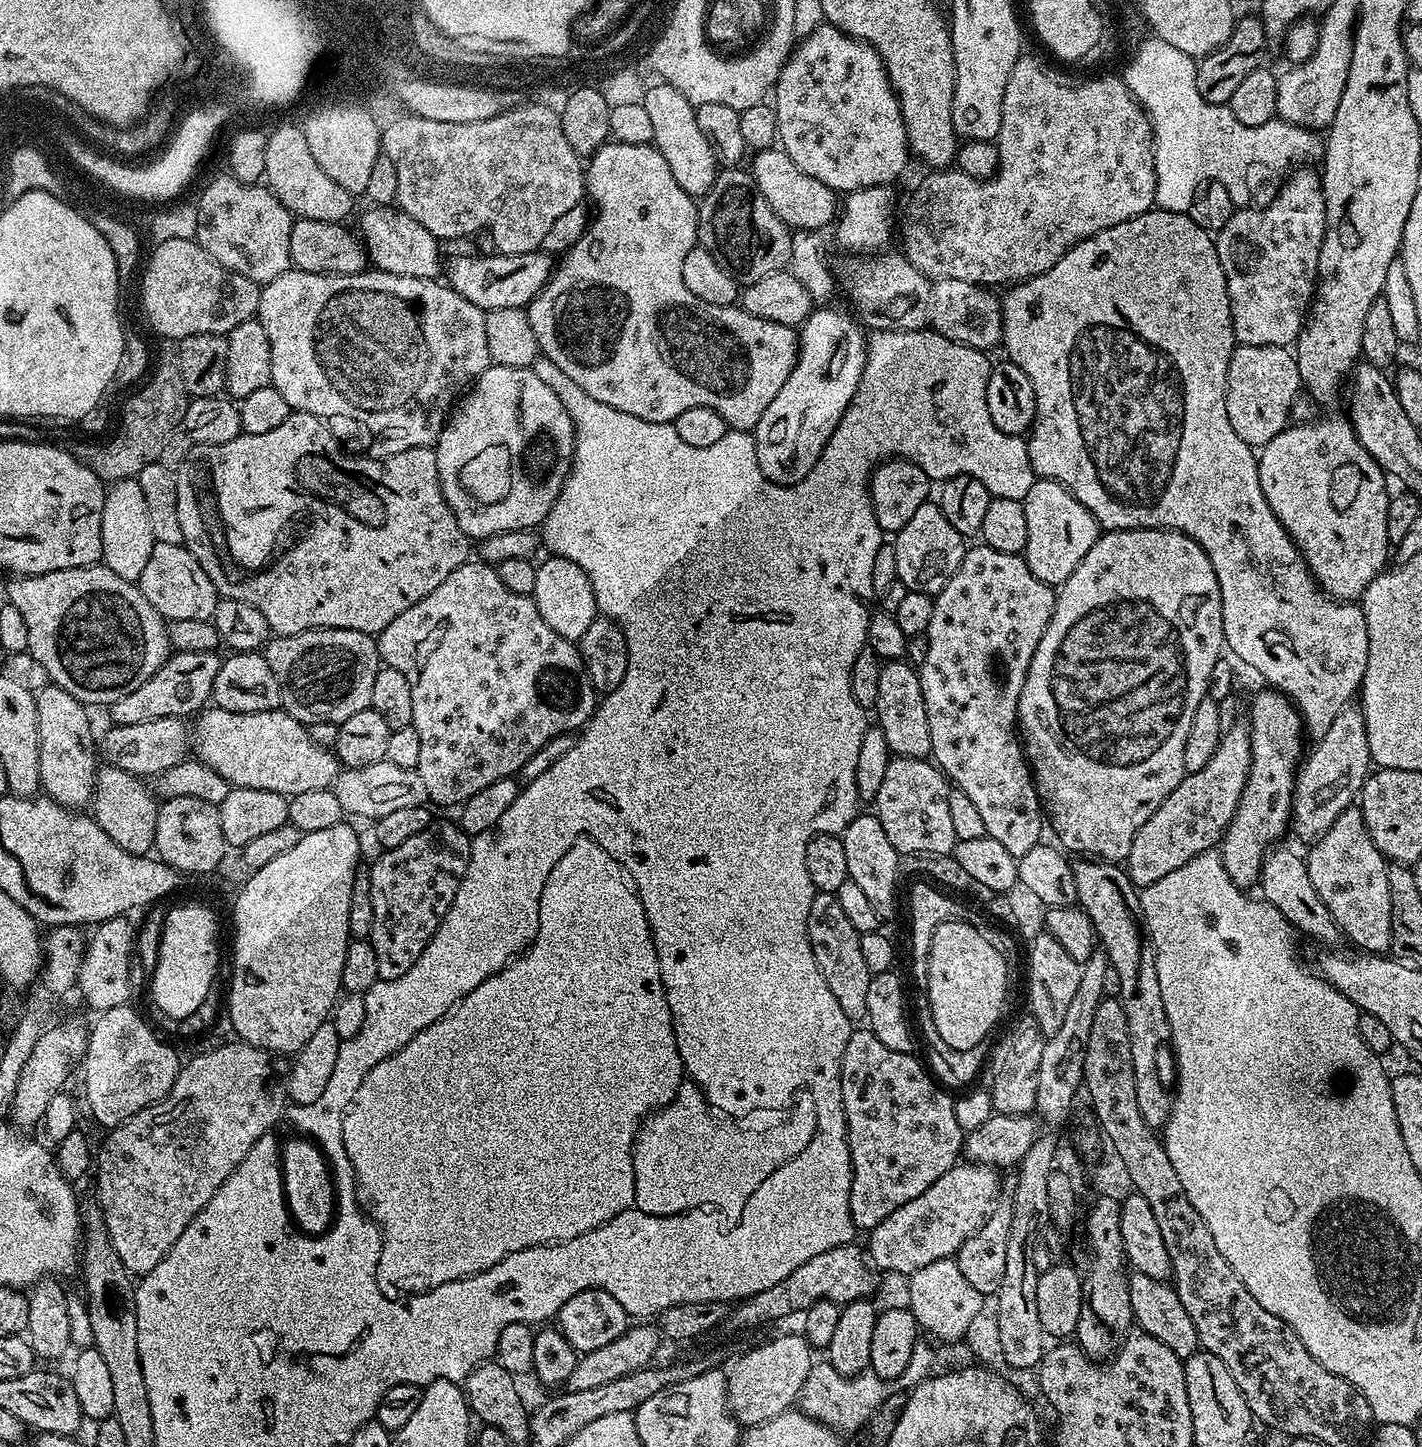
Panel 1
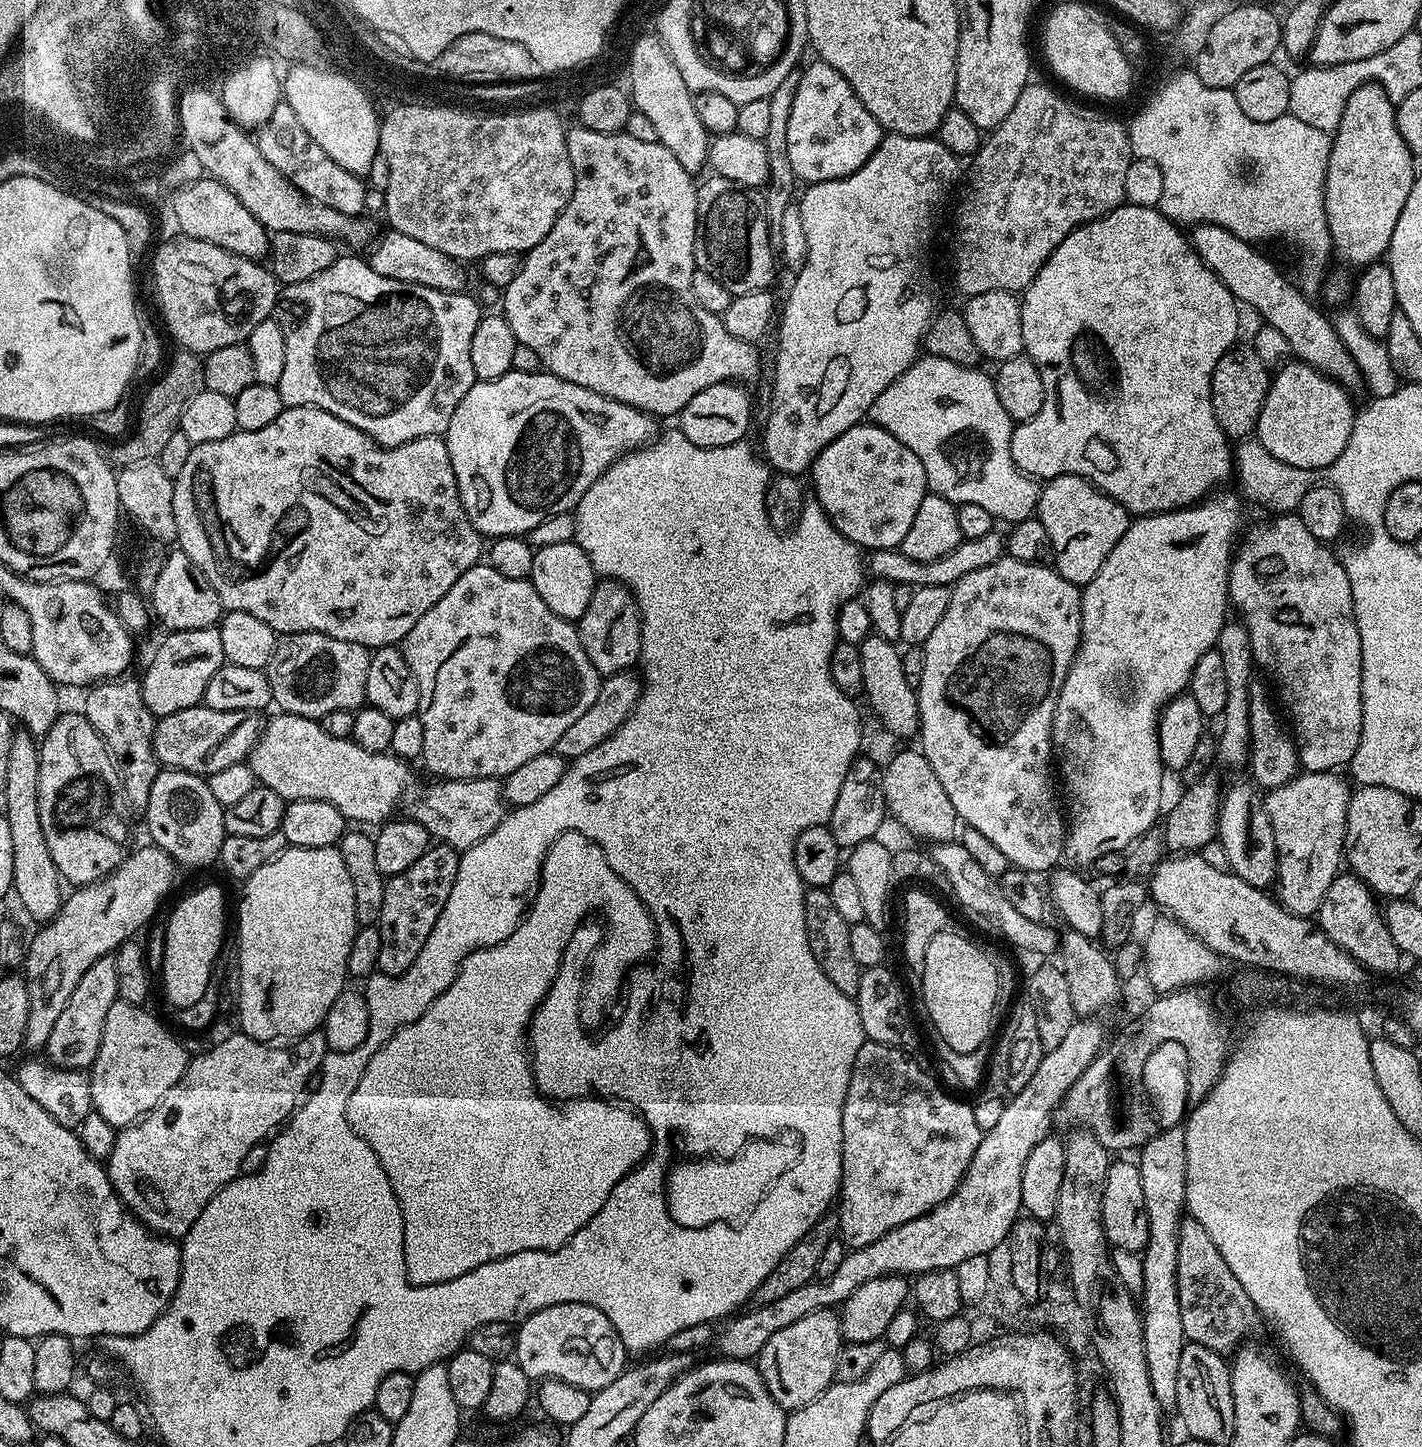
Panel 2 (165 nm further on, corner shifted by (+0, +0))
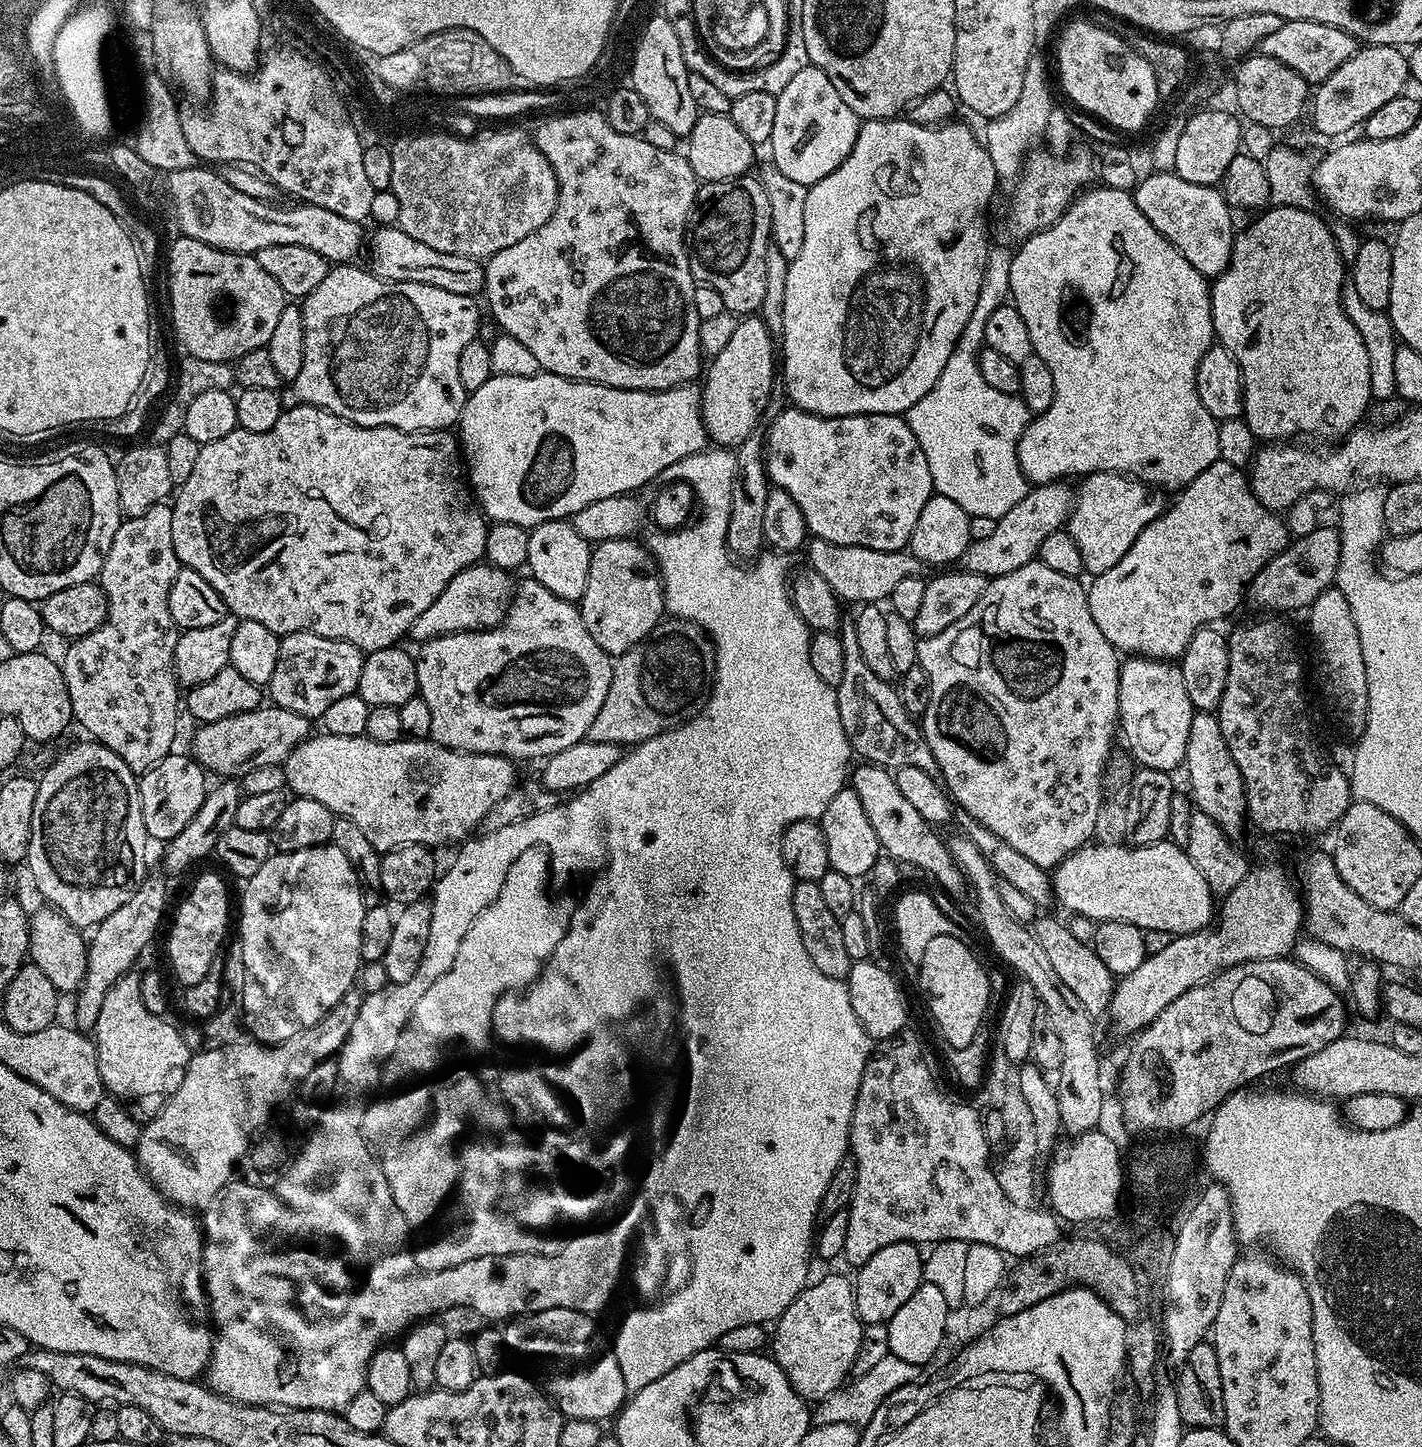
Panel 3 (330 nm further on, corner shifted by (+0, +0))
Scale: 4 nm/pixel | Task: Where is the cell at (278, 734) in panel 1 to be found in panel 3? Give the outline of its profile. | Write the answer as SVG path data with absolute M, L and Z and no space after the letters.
M327 734L309 735L308 739L303 740L297 748L289 754L288 759L284 761L282 767L284 769L285 785L296 796L305 796L306 798L314 798L314 802L322 802L322 806L326 806L332 811L333 816L345 816L350 818L350 822L354 822L358 826L362 826L366 838L370 842L370 846L374 846L374 850L378 853L389 852L395 848L401 848L407 844L424 844L430 849L439 849L439 844L452 844L463 841L465 838L471 837L483 825L486 814L490 814L490 810L494 810L494 806L498 806L498 802L502 802L502 798L506 798L506 794L511 788L517 787L516 780L517 765L509 760L506 756L495 756L494 754L474 754L473 752L455 752L441 744L435 744L431 738L422 740L413 740L411 738L401 738L398 742L374 742L369 736L355 736L354 738L338 738L337 736L329 736Z

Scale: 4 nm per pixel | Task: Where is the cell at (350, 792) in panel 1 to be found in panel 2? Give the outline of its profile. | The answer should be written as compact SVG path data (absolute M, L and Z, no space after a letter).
M466 778L465 780L440 780L409 806L407 815L426 826L433 841L449 844L463 850L482 842L486 834L494 834L506 815L504 790L499 779Z

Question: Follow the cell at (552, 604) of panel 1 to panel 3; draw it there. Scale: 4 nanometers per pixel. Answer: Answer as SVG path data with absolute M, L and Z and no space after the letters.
M571 519L542 522L528 533L530 554L526 565L531 579L537 580L550 594L563 600L578 602L584 597L586 578L590 578L590 558L593 545L589 544L578 530L574 530Z

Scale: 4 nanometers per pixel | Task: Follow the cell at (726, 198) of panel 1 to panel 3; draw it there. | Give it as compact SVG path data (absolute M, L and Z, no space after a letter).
M755 175L736 176L733 180L709 180L696 189L696 200L688 215L686 247L693 281L708 284L718 290L725 312L743 318L759 313L762 298L766 298L766 250L773 239L773 222L767 192Z

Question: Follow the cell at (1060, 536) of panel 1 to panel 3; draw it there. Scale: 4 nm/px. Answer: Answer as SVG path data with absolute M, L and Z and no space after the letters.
M1089 472L1079 484L1066 530L1082 554L1085 573L1095 578L1122 562L1122 554L1134 546L1138 534L1160 517L1162 504L1156 501L1157 493L1149 485L1121 472Z

